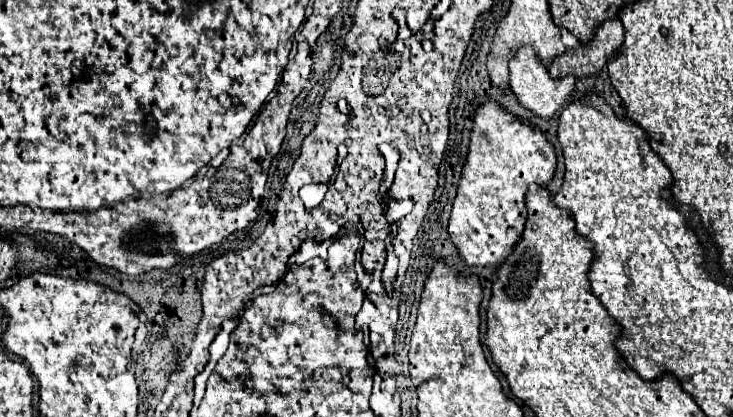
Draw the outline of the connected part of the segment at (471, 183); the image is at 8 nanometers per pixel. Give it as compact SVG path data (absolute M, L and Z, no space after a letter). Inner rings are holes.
M485 101L473 117L467 161L461 169L457 195L449 217L449 235L467 265L499 267L523 233L525 193L531 183L547 185L555 173L557 157L541 129L511 117L507 109Z

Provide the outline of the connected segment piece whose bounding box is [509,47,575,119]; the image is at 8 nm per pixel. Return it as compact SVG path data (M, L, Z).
M523 47L515 53L515 57L511 59L509 63L509 69L511 69L511 89L515 91L519 103L533 111L535 115L543 117L543 119L549 119L557 113L557 109L561 105L565 105L567 97L571 95L573 91L573 85L575 85L575 77L573 75L567 75L563 79L551 79L549 71L545 69L545 65L537 59L535 55L535 49L533 47Z

